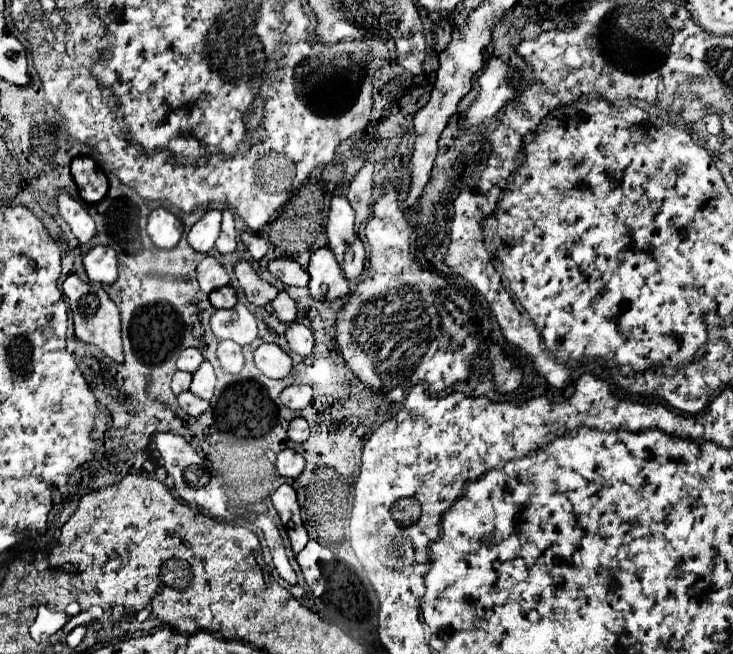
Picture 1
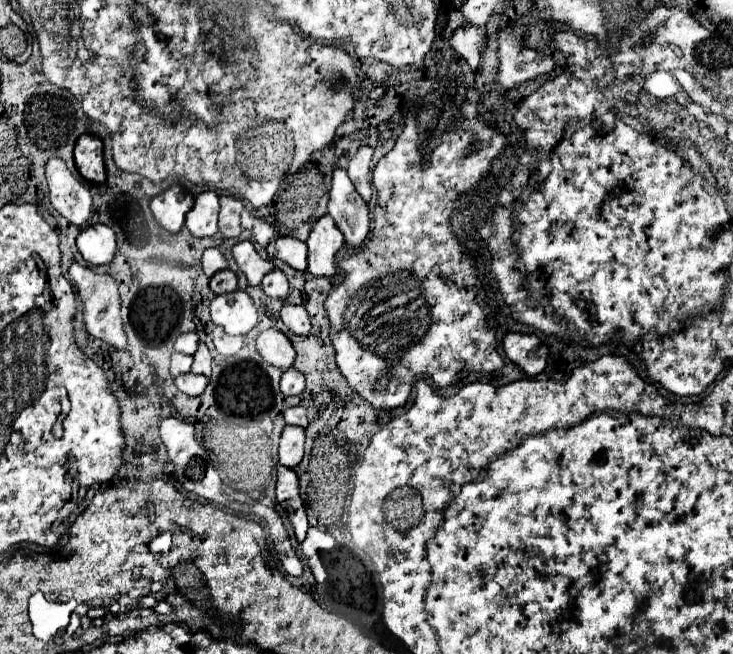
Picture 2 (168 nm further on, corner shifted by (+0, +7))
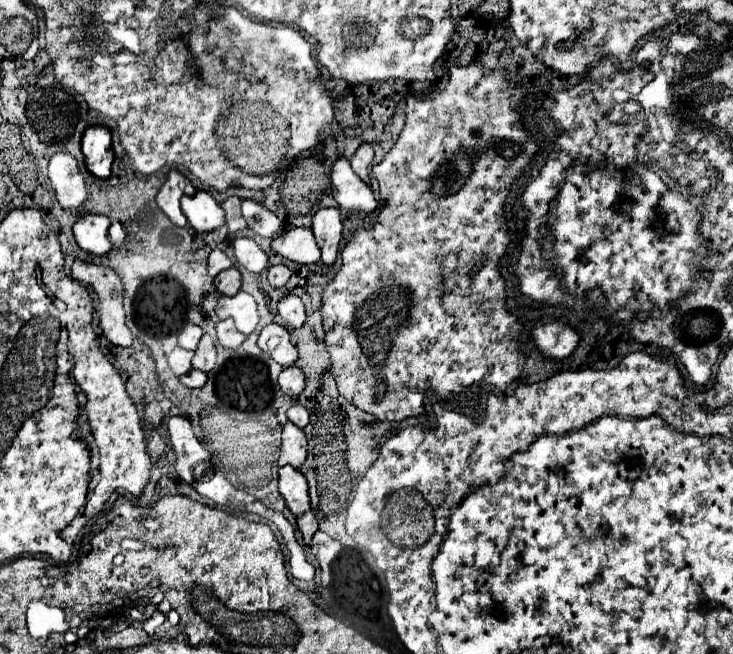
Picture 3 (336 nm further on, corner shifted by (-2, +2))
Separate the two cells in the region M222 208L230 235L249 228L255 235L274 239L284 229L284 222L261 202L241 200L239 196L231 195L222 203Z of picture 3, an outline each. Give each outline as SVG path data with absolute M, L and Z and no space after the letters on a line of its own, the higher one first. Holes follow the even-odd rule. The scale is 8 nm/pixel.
M228 196L227 200L222 203L222 208L225 212L226 227L230 235L248 228L242 214L242 200L239 196Z
M242 200L242 214L247 227L252 232L266 238L276 238L282 234L284 222L271 210L267 210L261 202L255 200Z

